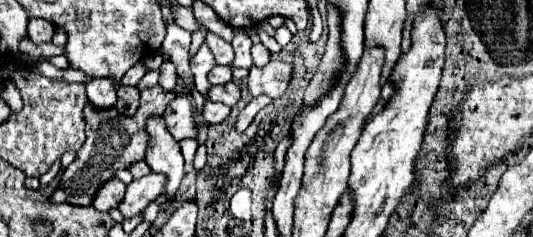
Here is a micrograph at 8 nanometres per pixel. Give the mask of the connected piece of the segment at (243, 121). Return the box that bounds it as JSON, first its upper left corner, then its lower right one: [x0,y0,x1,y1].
[235,97,273,133]

